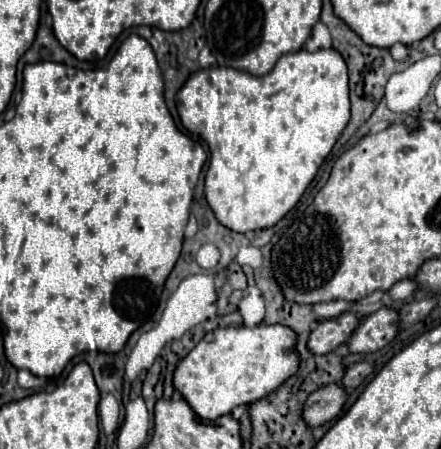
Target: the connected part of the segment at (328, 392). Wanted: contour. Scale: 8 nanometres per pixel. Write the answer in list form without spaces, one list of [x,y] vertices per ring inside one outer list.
[[[328,384],[310,394],[304,406],[304,418],[310,426],[320,426],[324,422],[330,422],[342,412],[346,400],[348,392],[342,384]]]

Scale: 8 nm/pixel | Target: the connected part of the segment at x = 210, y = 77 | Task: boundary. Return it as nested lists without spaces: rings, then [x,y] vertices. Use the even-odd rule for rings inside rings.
[[[300,50],[300,52],[292,52],[292,54],[284,54],[278,64],[274,66],[274,70],[266,76],[250,76],[246,72],[240,70],[230,70],[230,68],[206,68],[206,70],[198,70],[198,74],[192,74],[186,82],[186,86],[178,92],[176,96],[176,106],[178,106],[178,116],[182,126],[188,132],[196,132],[210,150],[210,164],[208,164],[208,172],[206,172],[206,182],[204,182],[204,194],[208,200],[208,206],[212,208],[216,220],[226,226],[228,230],[246,234],[250,230],[264,230],[264,228],[272,228],[280,218],[284,218],[294,206],[296,202],[302,198],[304,190],[308,188],[308,184],[314,180],[320,164],[326,160],[326,156],[330,154],[332,146],[336,144],[338,136],[342,134],[342,130],[346,128],[348,120],[350,120],[350,100],[348,100],[348,72],[346,72],[346,62],[344,58],[334,50],[316,50],[316,52],[308,52],[308,50]]]

